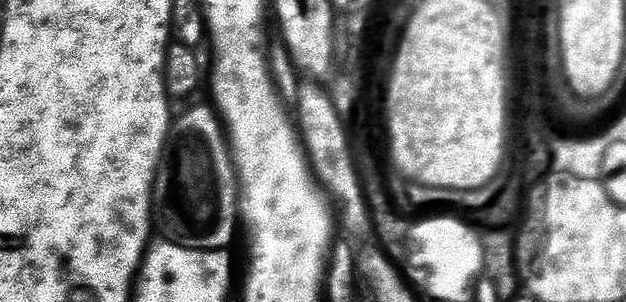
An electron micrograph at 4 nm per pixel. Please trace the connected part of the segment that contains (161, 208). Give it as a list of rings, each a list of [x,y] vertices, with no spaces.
[[[213,106],[190,107],[182,116],[175,118],[170,125],[170,131],[164,141],[162,156],[158,162],[158,172],[154,175],[154,197],[152,200],[152,215],[156,220],[156,227],[163,231],[165,238],[172,243],[179,243],[181,247],[195,247],[201,251],[220,251],[229,248],[229,243],[234,239],[234,226],[240,223],[240,184],[234,170],[234,160],[230,153],[227,136],[224,134],[223,124],[216,114]]]

